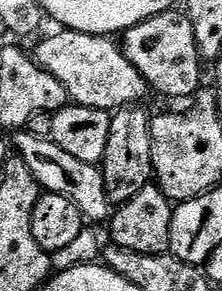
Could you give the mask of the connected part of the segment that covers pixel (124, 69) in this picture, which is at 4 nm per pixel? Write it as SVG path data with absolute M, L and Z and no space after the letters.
M55 31L52 37L47 37L36 49L33 56L43 69L53 75L53 79L61 79L61 87L65 87L68 98L74 104L85 107L97 107L108 111L118 111L124 107L134 106L143 96L148 96L149 90L145 79L129 63L118 44L115 45L110 36L98 37L92 33L72 33L70 31Z

